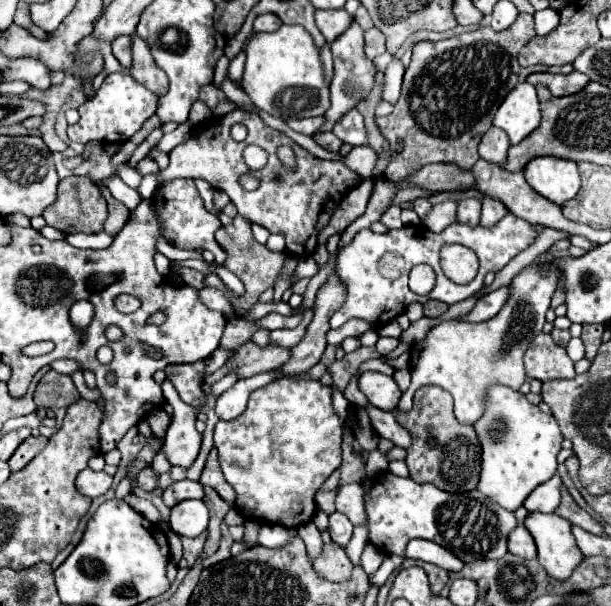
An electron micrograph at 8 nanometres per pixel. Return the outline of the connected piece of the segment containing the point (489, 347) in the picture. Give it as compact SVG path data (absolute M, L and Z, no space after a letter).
M549 262L543 266L531 264L513 278L511 286L513 292L509 300L491 320L443 320L435 324L417 346L411 346L411 386L399 400L401 412L411 410L413 394L421 386L439 386L453 396L457 422L473 426L485 414L485 398L491 386L501 384L519 392L521 384L527 380L523 354L545 324L545 312L557 288L557 272Z

